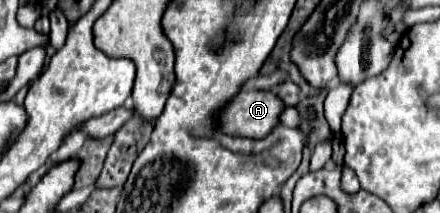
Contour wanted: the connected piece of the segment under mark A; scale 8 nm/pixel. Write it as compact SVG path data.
M242 90L222 112L220 130L246 138L262 139L278 124L284 102L270 90Z

